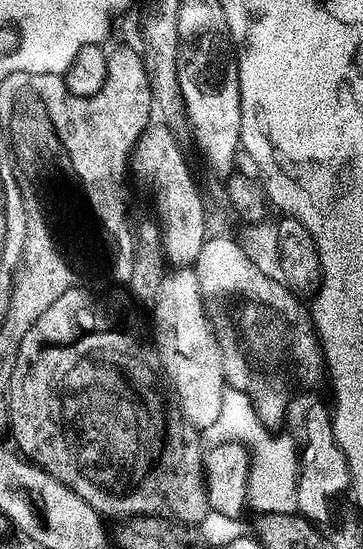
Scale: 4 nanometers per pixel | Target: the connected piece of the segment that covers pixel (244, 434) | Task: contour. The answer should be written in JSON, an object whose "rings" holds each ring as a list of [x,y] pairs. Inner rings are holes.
{"rings":[[[225,387],[222,394],[222,411],[218,413],[218,418],[214,418],[214,426],[206,430],[206,440],[209,445],[233,440],[248,447],[252,454],[252,473],[248,479],[248,503],[251,511],[260,512],[259,514],[264,516],[286,516],[297,511],[296,482],[300,478],[300,457],[291,435],[275,436],[271,431],[273,429],[256,413],[256,407],[249,396],[242,394],[242,390]]]}

